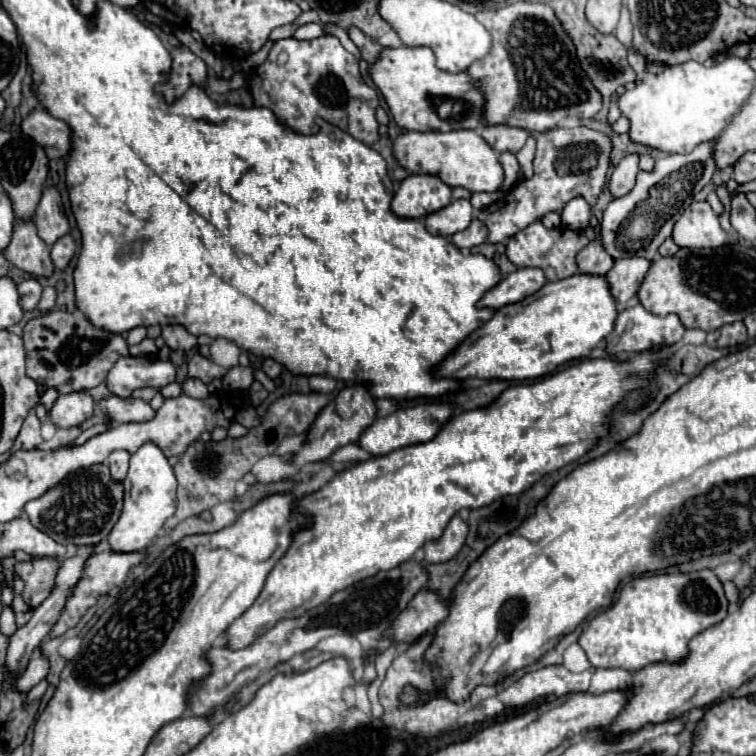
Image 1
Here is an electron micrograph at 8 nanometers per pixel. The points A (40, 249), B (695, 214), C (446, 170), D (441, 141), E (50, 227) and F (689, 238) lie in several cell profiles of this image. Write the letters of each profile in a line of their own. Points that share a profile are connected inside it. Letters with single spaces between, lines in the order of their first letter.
A
B F
C D
E

